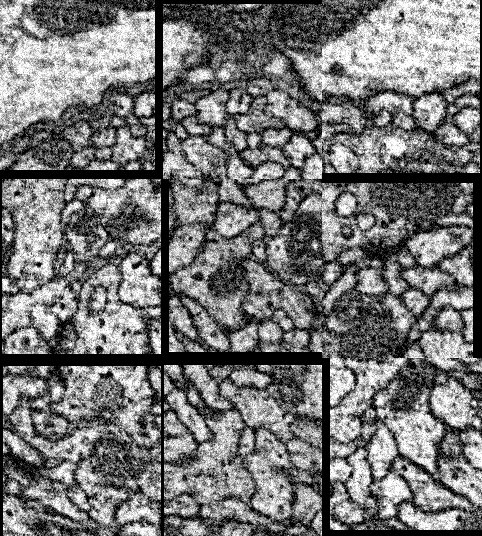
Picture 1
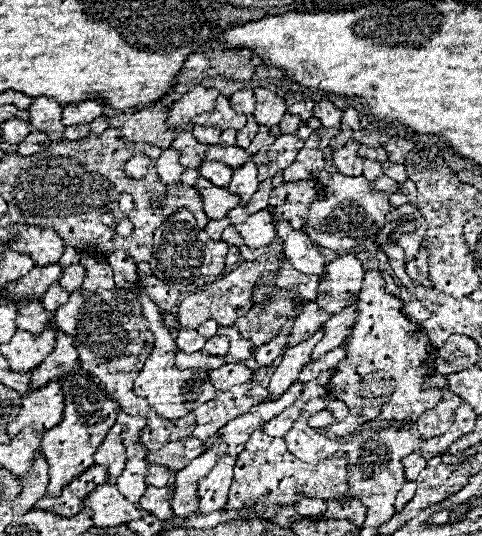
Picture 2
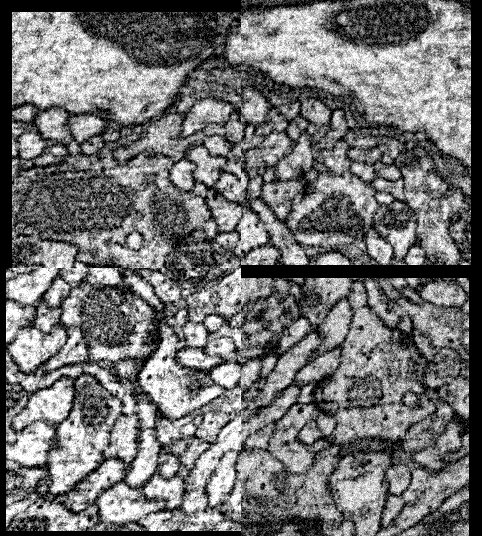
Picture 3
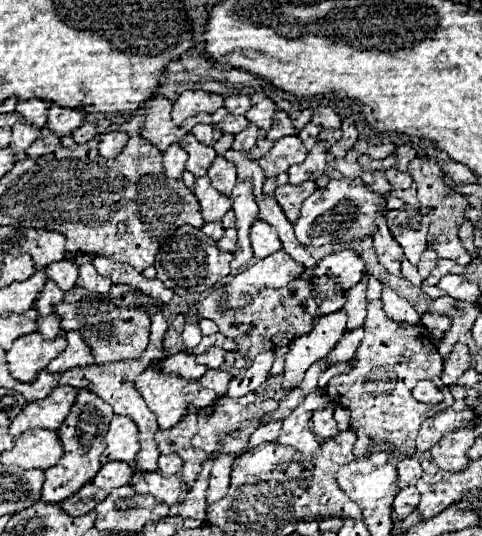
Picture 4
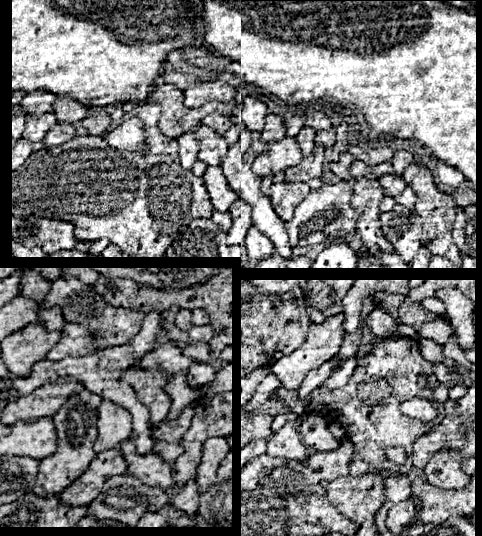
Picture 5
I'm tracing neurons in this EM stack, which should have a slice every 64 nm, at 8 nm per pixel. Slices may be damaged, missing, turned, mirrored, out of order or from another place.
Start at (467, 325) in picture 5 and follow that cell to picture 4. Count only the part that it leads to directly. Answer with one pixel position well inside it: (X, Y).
(455, 286)

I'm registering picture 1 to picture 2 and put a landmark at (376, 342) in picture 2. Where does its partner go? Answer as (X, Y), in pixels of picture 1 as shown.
(106, 339)

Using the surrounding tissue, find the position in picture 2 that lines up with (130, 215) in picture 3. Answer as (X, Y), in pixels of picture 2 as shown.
(118, 204)

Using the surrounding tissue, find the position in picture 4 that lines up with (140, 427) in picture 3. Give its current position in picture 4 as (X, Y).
(135, 432)

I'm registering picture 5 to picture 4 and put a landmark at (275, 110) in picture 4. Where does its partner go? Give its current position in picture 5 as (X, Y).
(269, 111)

